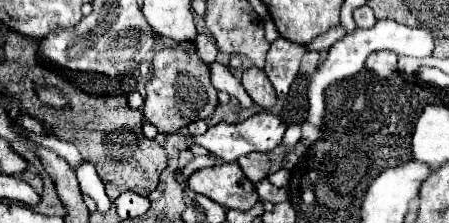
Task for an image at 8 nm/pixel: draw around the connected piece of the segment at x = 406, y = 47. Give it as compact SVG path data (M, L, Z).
M379 19L375 27L371 29L355 29L353 33L347 33L343 39L339 39L335 45L329 47L327 57L319 63L319 67L315 69L315 73L311 75L311 85L309 85L309 117L307 121L321 127L323 125L323 117L325 117L325 101L323 101L323 91L335 83L341 81L345 77L357 75L363 65L365 59L373 53L373 51L393 51L395 55L407 55L407 57L415 57L415 59L425 59L433 55L433 39L431 35L423 29L423 27L407 27L401 25L393 19Z

